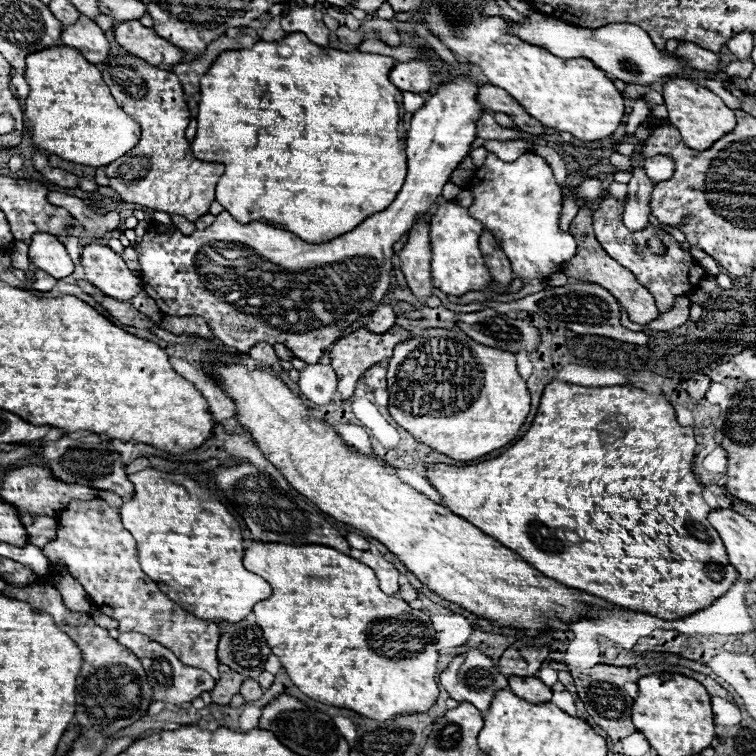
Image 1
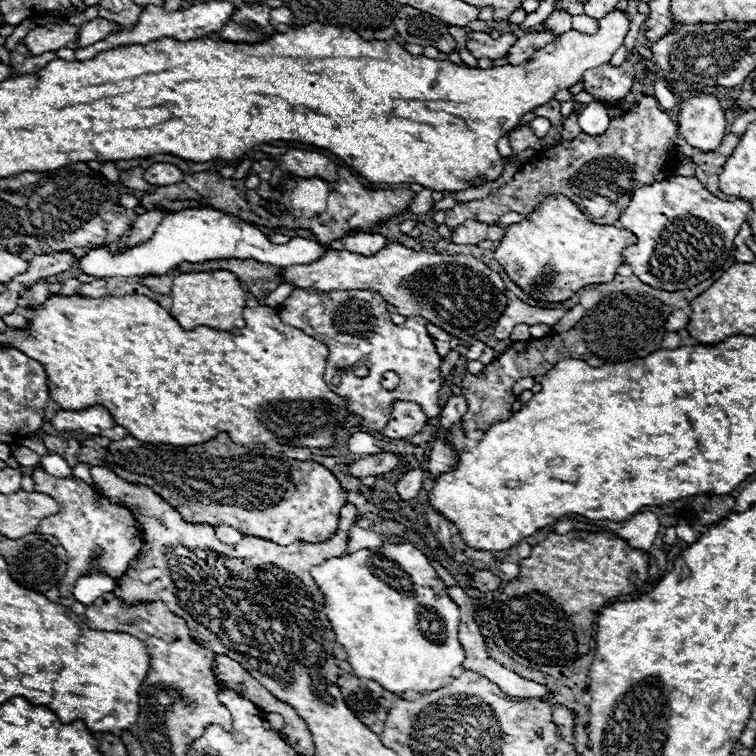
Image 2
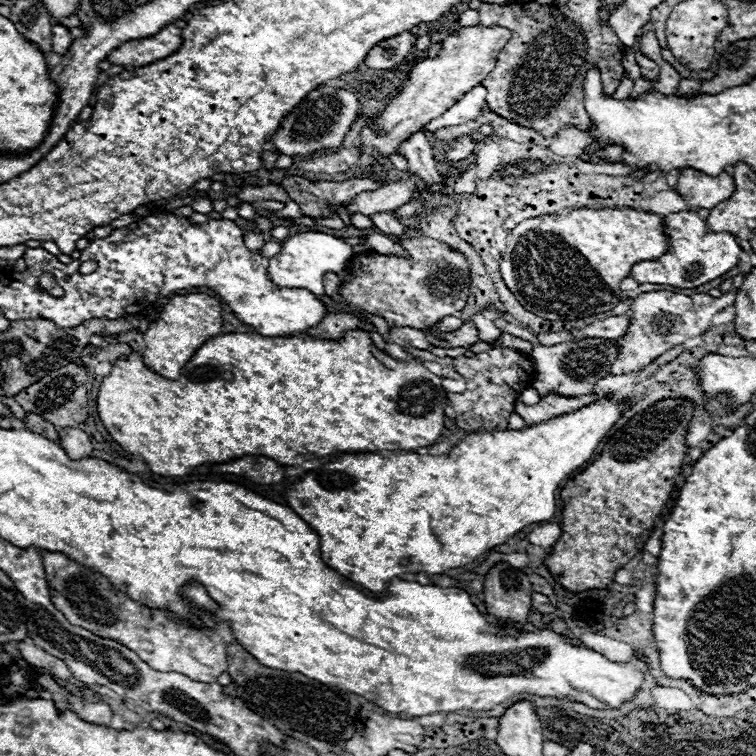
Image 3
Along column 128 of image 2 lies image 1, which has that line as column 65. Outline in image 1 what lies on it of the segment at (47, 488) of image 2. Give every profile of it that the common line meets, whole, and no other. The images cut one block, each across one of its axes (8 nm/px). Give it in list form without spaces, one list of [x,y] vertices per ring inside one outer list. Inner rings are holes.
[[[100,498],[90,502],[70,502],[66,512],[58,516],[58,534],[44,546],[44,554],[56,564],[66,564],[68,572],[84,586],[92,602],[118,622],[120,632],[146,634],[154,642],[172,650],[180,662],[202,668],[218,680],[218,624],[190,616],[184,608],[168,600],[158,584],[142,572],[136,540],[122,526],[118,508],[108,506]]]

